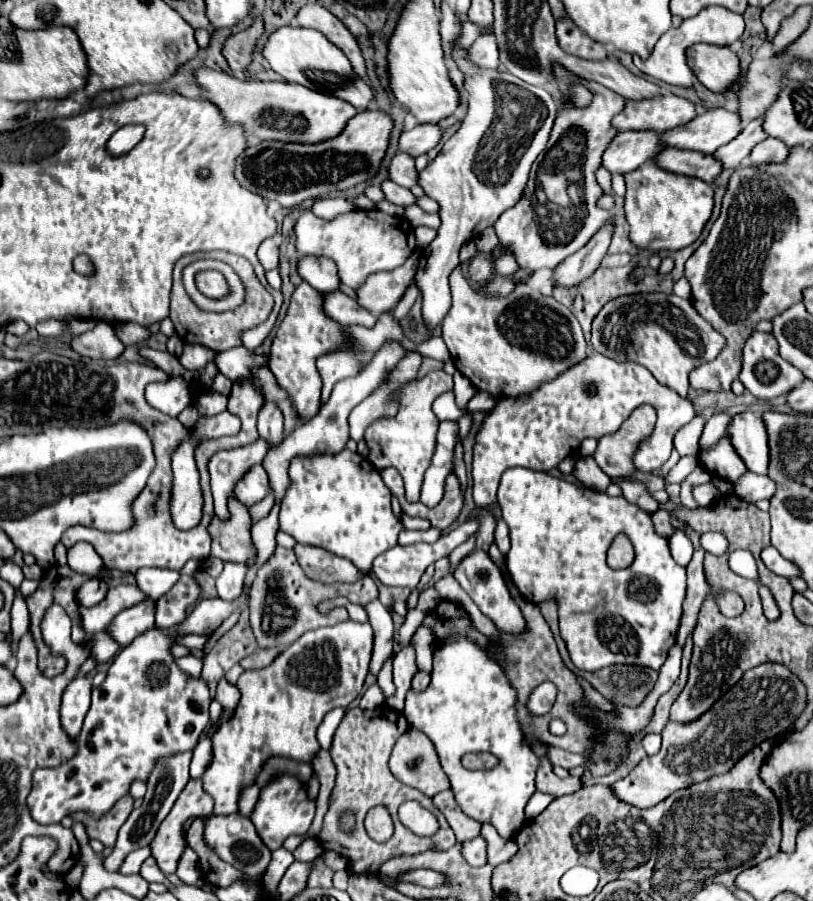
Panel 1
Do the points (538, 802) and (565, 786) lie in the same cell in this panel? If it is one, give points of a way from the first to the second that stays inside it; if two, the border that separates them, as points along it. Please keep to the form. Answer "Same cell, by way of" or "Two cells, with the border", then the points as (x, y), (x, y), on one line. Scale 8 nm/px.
Two cells, with the border (536, 791), (554, 795), (556, 796), (556, 798)

